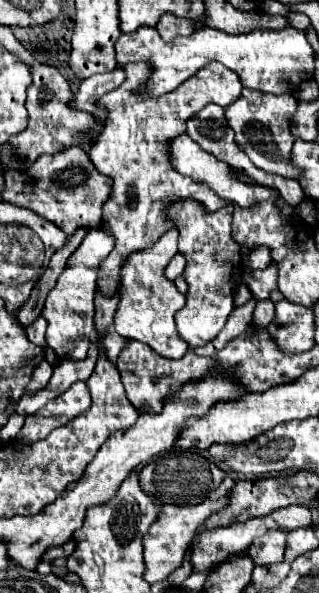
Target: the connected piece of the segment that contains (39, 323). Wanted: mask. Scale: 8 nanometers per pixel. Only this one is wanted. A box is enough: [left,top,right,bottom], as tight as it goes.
[26,316,46,348]

